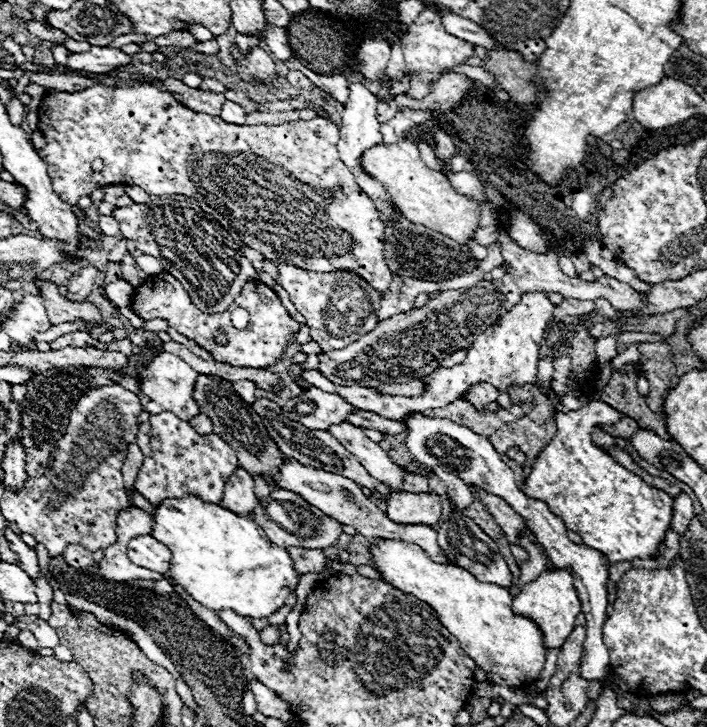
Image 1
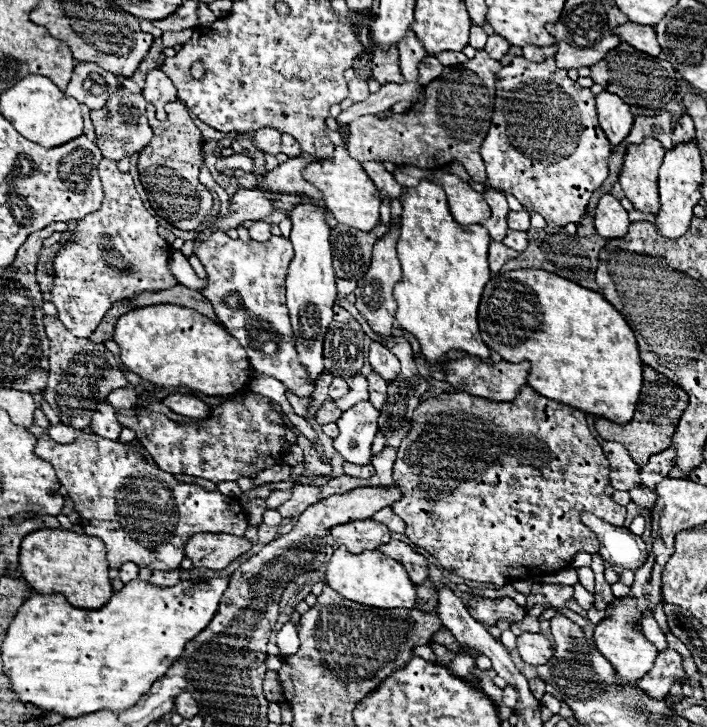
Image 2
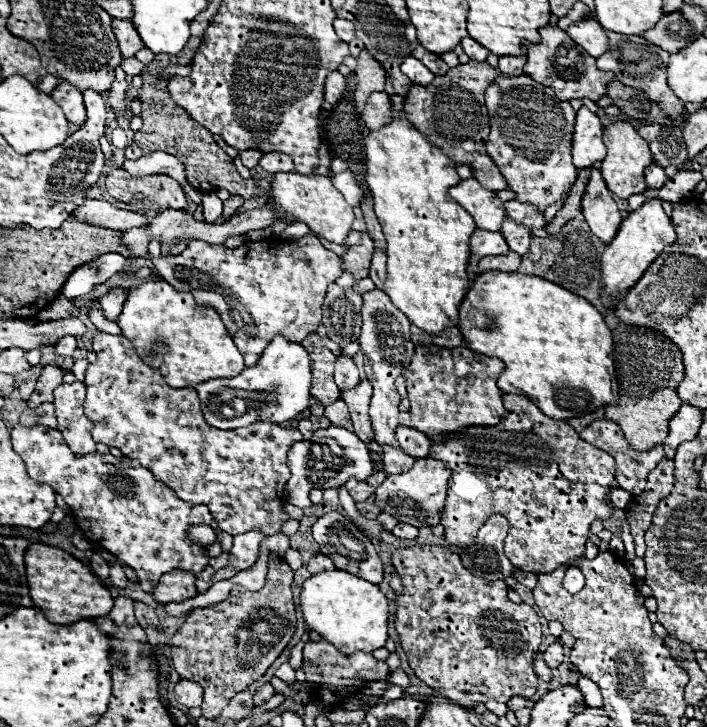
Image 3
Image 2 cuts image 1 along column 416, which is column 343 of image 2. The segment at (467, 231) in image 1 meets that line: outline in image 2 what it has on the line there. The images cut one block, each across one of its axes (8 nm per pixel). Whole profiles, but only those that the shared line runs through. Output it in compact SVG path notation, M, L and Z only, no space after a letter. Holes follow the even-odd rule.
M338 146L334 152L334 160L308 164L304 168L304 180L306 178L310 184L314 184L322 192L324 206L340 224L348 224L362 232L368 232L378 224L378 220L380 220L378 210L382 204L378 198L378 190L372 184L372 180L368 178L368 174L362 170L362 166L354 158L350 158L346 148Z

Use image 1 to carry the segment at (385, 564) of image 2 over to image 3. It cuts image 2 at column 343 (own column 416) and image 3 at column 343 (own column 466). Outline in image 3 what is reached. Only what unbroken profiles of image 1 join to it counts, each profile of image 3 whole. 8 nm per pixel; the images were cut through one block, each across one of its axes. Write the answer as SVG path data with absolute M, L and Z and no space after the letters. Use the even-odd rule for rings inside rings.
M326 570L310 576L302 584L300 610L304 614L306 632L314 630L324 640L334 642L342 654L354 654L354 650L374 652L384 648L388 640L388 600L376 584L352 578L344 570Z

